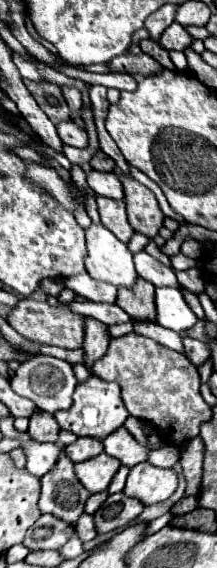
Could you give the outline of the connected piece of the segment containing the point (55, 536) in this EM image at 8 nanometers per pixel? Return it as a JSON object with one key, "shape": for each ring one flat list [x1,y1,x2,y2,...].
{"shape":[[42,514,36,526,32,526,24,538,24,546,30,552,36,550,60,550,64,542,68,540,68,526,60,522,58,518,52,518,52,514]]}

